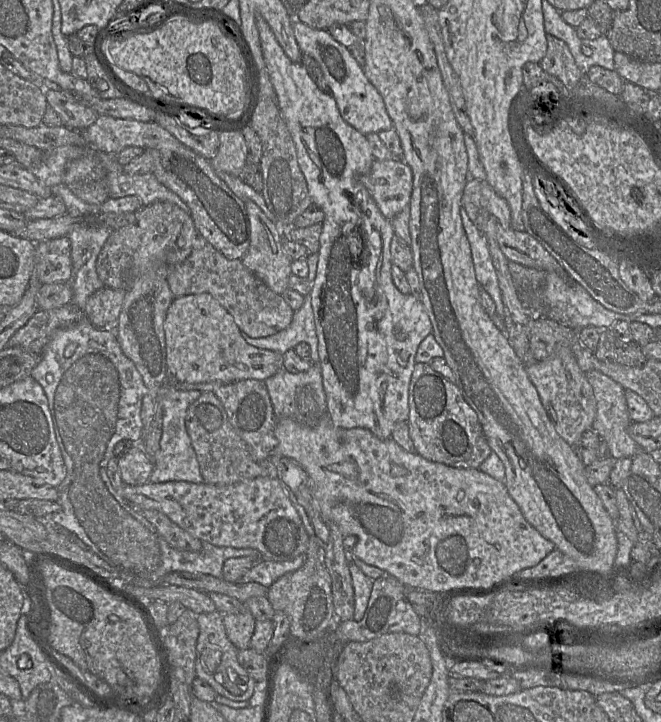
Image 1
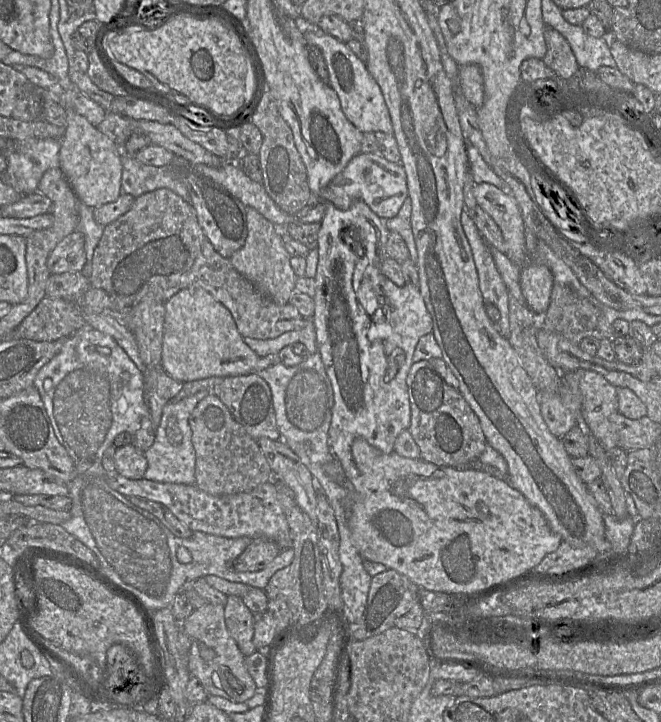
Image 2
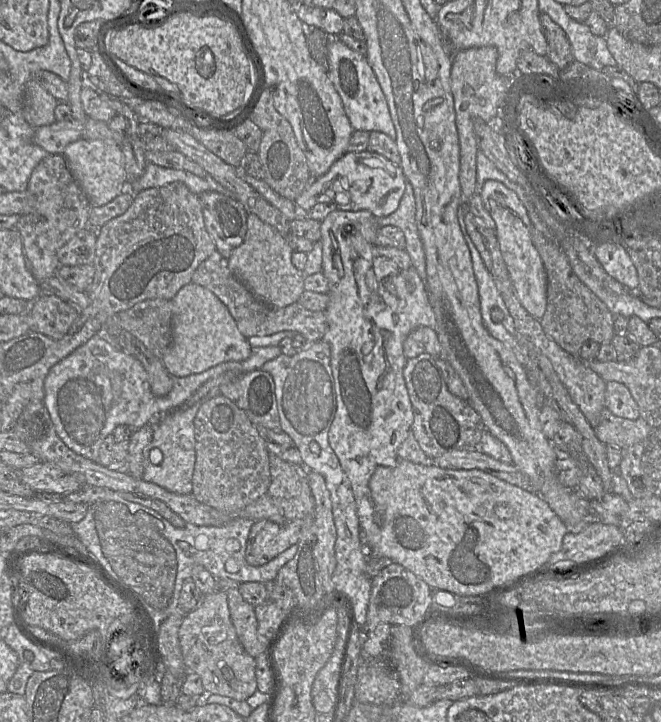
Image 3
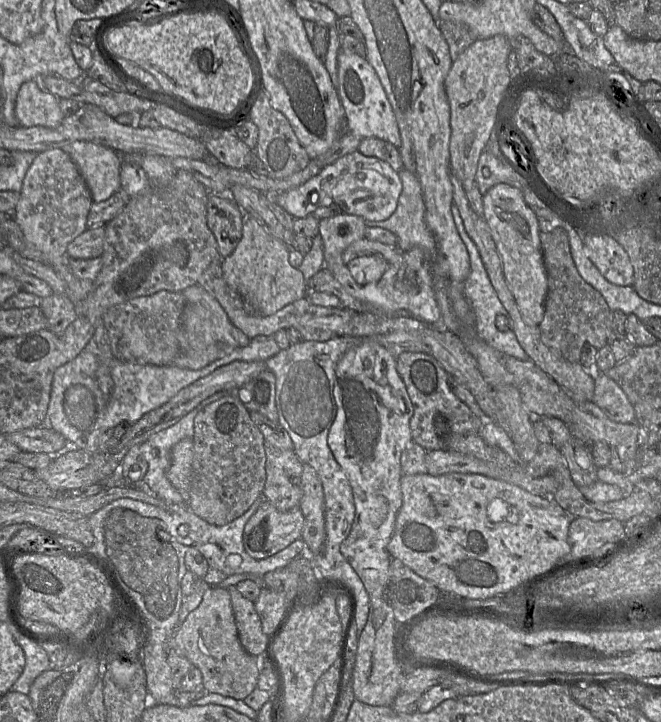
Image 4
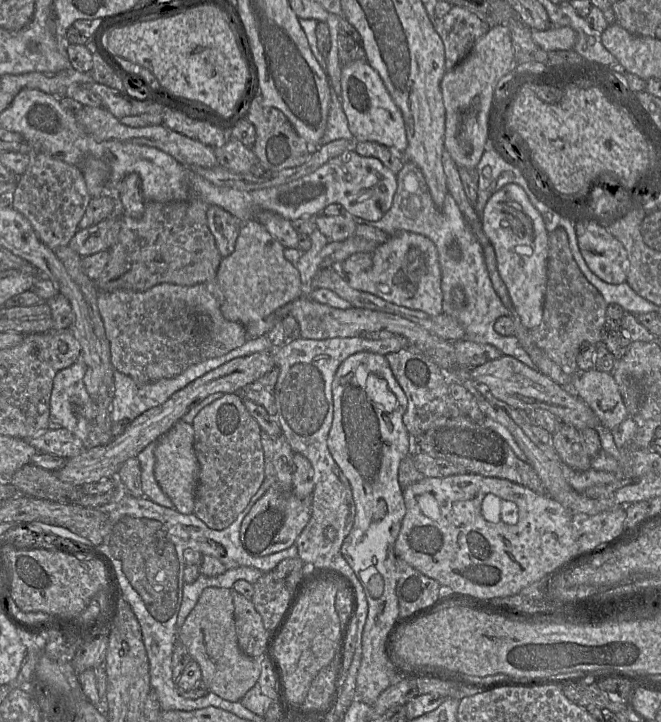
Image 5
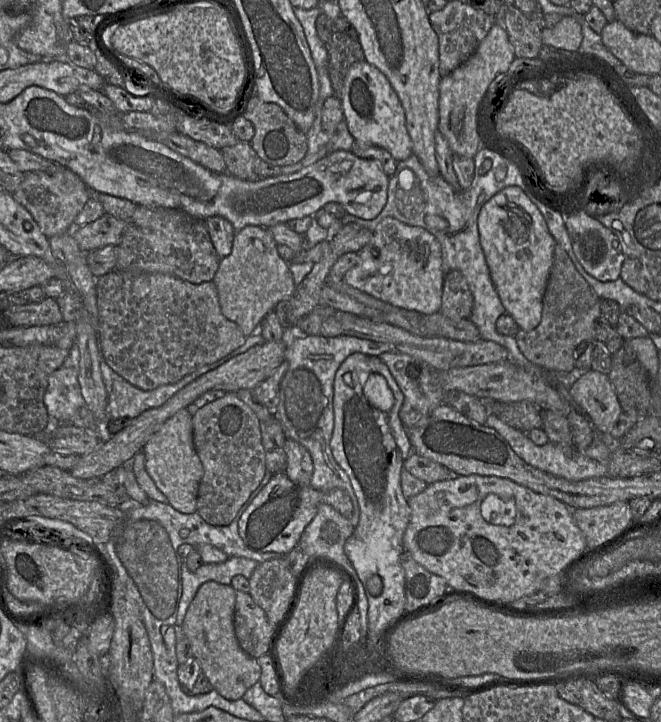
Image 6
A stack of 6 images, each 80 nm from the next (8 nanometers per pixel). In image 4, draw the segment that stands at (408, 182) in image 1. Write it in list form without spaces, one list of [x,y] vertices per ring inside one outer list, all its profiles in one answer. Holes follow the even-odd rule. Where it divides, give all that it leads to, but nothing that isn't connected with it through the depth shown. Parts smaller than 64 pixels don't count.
[[[356,150],[325,166],[317,175],[296,188],[265,194],[270,194],[273,201],[293,218],[305,217],[321,206],[337,204],[344,213],[380,221],[395,211],[401,191],[402,183],[397,171],[387,162],[365,156]]]

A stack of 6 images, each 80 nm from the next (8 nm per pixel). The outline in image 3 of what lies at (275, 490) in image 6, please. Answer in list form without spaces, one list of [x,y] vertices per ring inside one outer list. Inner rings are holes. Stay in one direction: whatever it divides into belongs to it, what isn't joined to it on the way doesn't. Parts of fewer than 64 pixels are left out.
[[[259,520],[251,527],[245,558],[251,566],[262,566],[287,550],[299,540],[299,524],[278,525],[270,520]]]

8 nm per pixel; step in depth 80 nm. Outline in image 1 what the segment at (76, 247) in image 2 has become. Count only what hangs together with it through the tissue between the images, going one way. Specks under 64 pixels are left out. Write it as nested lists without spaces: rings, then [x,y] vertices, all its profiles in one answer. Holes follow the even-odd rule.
[[[67,235],[40,241],[37,274],[42,284],[68,282],[71,271],[71,243]]]

